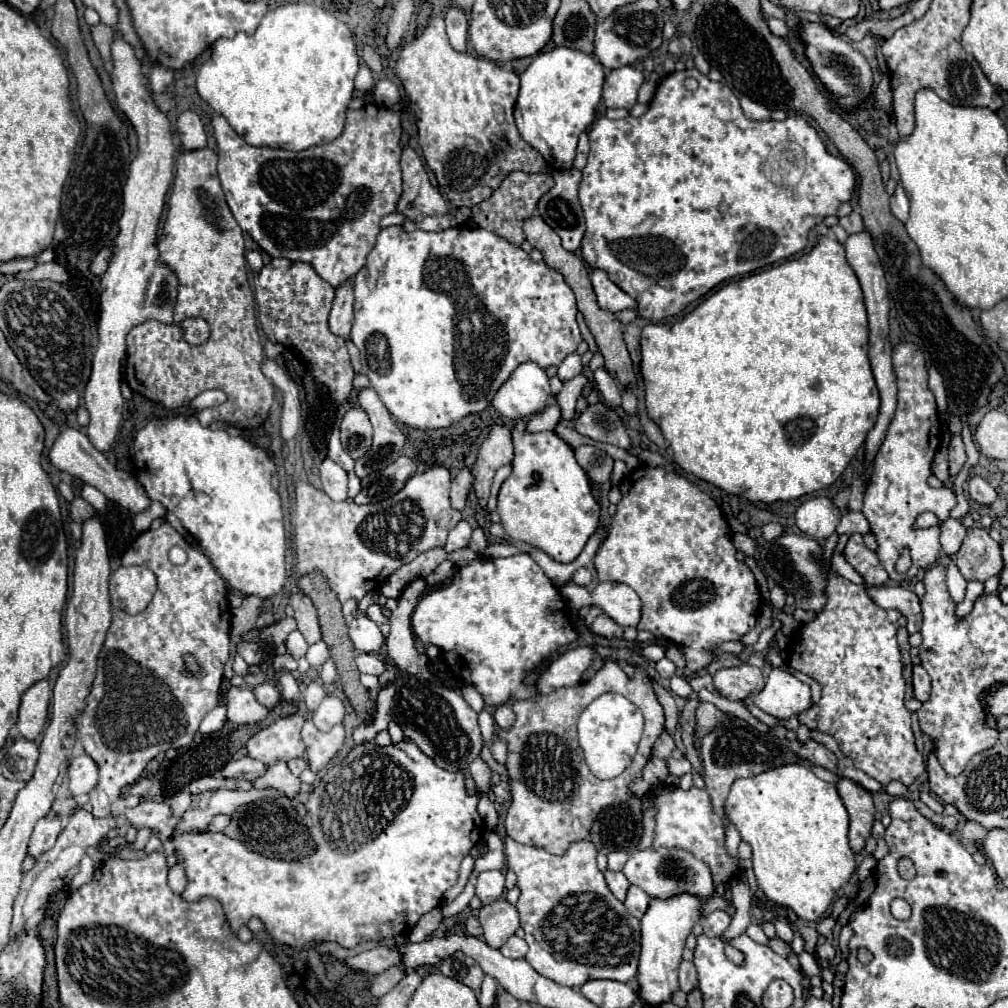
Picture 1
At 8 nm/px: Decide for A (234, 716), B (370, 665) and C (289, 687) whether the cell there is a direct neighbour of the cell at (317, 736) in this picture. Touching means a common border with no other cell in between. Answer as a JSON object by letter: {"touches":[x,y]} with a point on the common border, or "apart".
{"A":"apart","B":"apart","C":"apart"}

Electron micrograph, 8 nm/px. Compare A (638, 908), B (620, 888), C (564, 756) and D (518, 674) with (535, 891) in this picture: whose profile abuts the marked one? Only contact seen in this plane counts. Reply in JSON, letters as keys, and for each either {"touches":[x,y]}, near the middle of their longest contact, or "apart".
{"A":{"touches":[629,912]},"B":{"touches":[610,890]},"C":{"touches":[543,848]},"D":"apart"}

